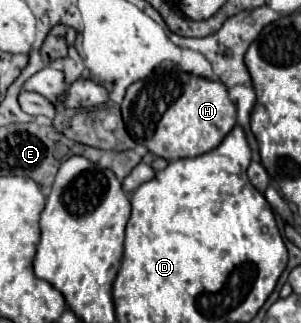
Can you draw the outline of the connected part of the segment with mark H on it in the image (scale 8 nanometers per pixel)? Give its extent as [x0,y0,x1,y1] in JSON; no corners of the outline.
[121,70,237,160]

